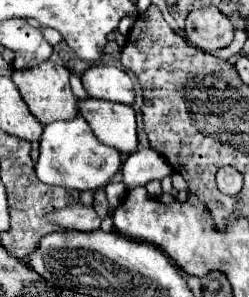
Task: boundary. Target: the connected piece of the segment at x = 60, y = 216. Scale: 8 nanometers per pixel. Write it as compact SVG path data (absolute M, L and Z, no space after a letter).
M74 203L68 207L62 207L58 211L48 213L48 221L60 227L76 229L76 231L94 231L100 227L100 217L96 215L92 205Z

